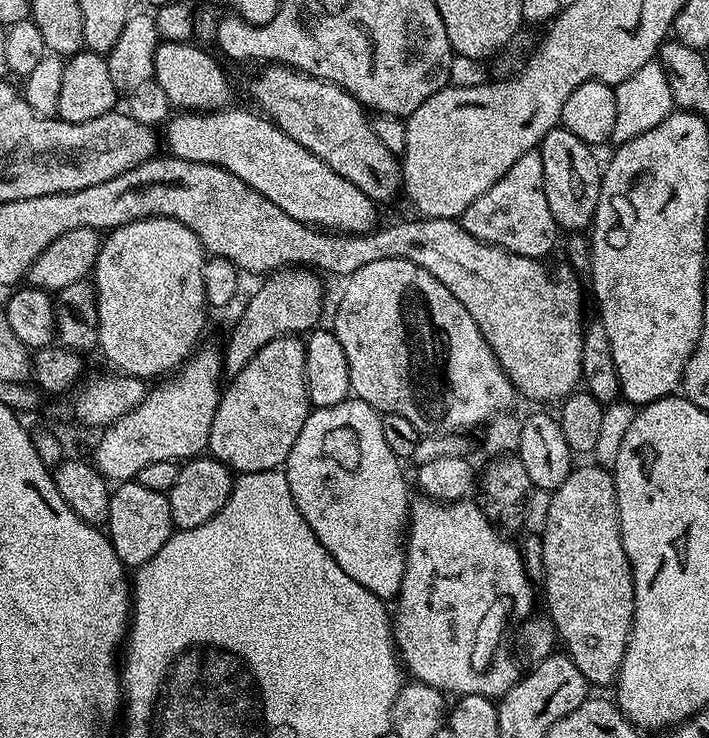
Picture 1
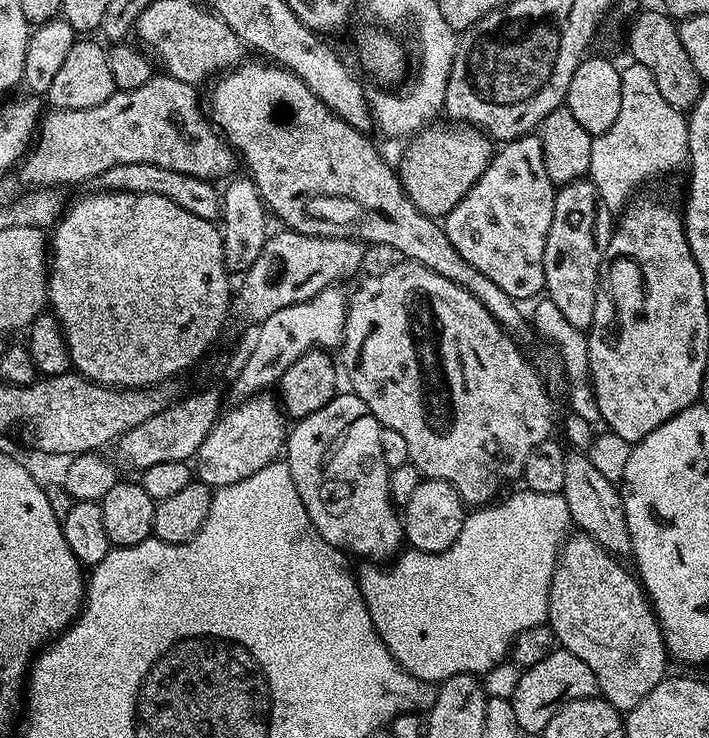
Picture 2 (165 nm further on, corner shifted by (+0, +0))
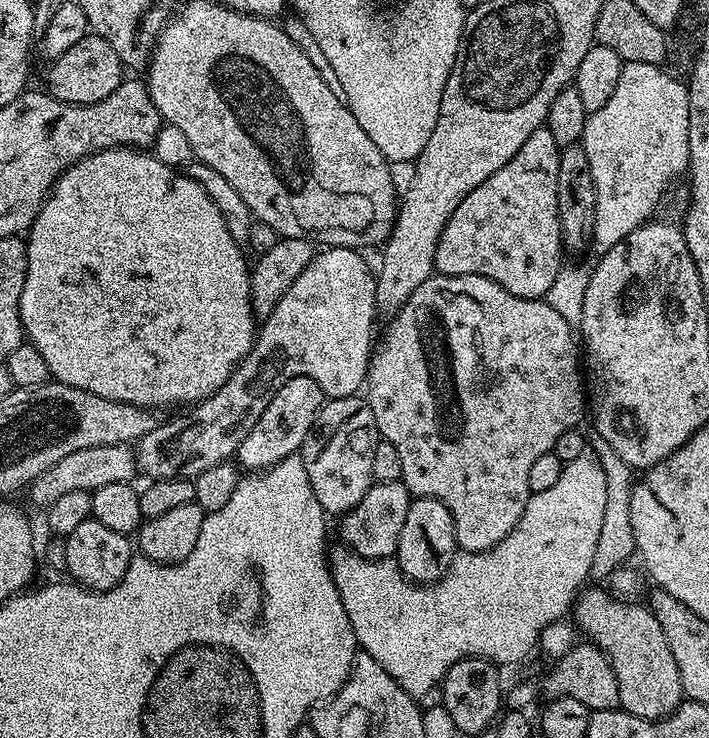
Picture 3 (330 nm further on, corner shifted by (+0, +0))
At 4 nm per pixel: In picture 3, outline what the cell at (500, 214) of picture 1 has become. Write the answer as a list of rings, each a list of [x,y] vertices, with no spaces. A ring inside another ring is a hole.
[[[545,126],[534,130],[530,138],[482,186],[470,190],[462,202],[458,202],[458,210],[446,222],[440,235],[436,251],[435,271],[441,276],[485,276],[502,286],[510,294],[521,296],[527,300],[539,300],[547,297],[554,278],[558,278],[566,247],[561,236],[559,204],[558,204],[558,166],[561,145],[554,142],[554,134]]]

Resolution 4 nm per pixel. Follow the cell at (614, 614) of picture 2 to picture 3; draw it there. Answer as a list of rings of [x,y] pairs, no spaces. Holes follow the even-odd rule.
[[[600,586],[592,587],[596,588],[585,587],[577,595],[574,616],[576,612],[577,626],[603,652],[614,670],[620,708],[643,720],[664,719],[681,704],[685,694],[682,678],[678,678],[674,654],[670,654],[670,646],[666,642],[666,634],[662,634],[662,626],[658,626],[658,618],[654,618],[652,611],[643,603],[629,602]]]

